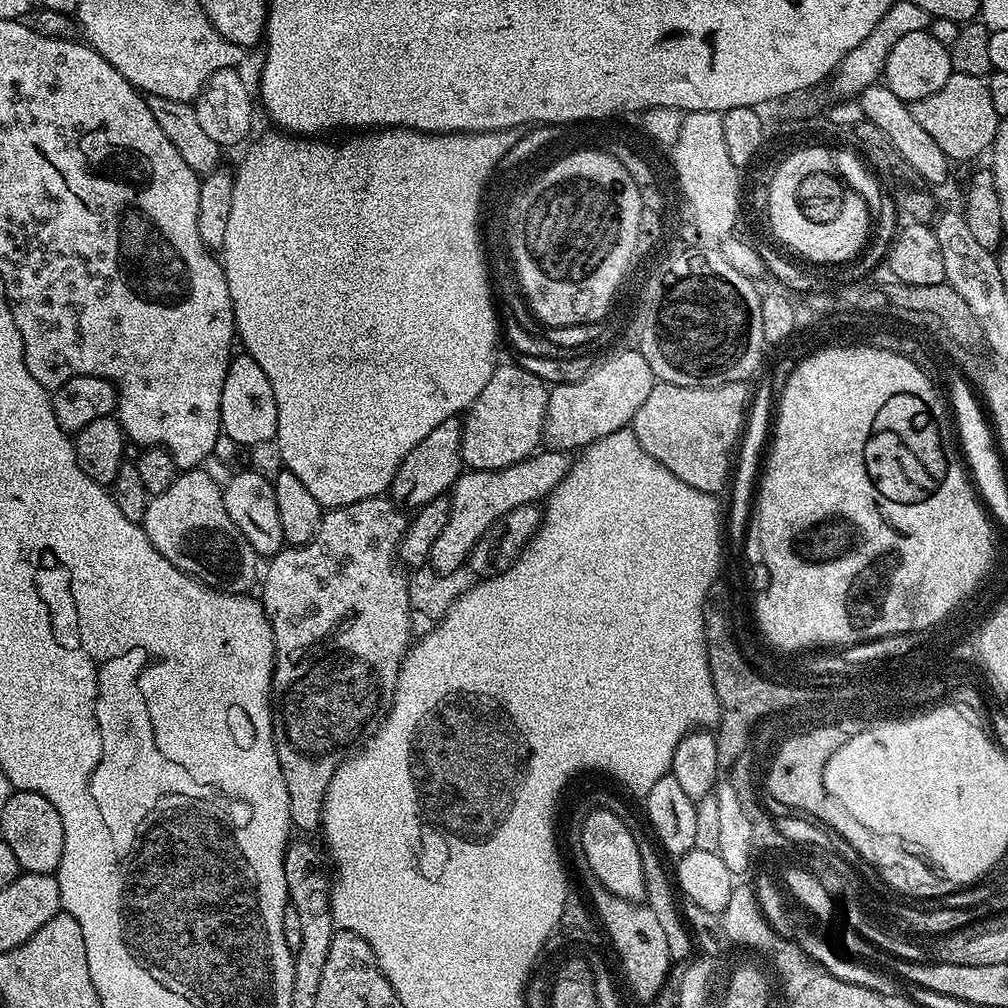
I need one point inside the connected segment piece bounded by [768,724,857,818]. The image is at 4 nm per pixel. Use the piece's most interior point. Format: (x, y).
(796, 777)

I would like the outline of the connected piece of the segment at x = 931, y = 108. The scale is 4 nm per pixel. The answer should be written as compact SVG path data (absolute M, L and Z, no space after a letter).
M953 72L942 90L934 90L934 94L926 98L911 101L910 107L922 130L926 130L926 134L938 142L942 154L946 154L952 162L975 161L976 156L983 152L985 155L991 149L996 127L1002 119L994 110L994 101L990 99L985 77L961 72Z

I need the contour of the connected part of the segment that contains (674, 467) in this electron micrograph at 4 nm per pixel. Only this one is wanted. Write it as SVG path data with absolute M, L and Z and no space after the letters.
M745 381L726 382L722 386L674 386L663 382L653 383L646 402L634 414L630 431L638 438L642 450L650 454L670 474L682 478L686 486L713 494L727 489L734 472L734 449L741 443L742 433L750 405L750 388Z

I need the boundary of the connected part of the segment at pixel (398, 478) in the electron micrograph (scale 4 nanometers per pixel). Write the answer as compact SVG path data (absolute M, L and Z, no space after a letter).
M453 418L434 426L434 430L430 430L430 434L426 434L426 438L422 438L410 454L406 454L392 479L391 499L405 509L419 510L426 502L445 495L451 489L461 474L463 463L462 424L459 419Z

